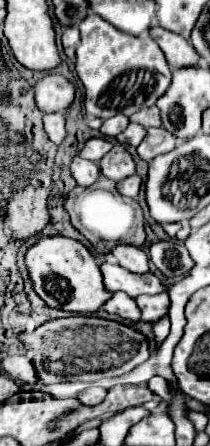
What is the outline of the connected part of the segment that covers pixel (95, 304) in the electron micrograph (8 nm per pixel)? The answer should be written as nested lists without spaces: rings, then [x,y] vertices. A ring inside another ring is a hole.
[[[61,235],[43,237],[27,251],[25,261],[37,295],[49,307],[71,311],[77,315],[89,315],[97,313],[103,303],[111,299],[111,293],[103,287],[103,275],[95,257],[83,243],[75,239],[67,239]]]

